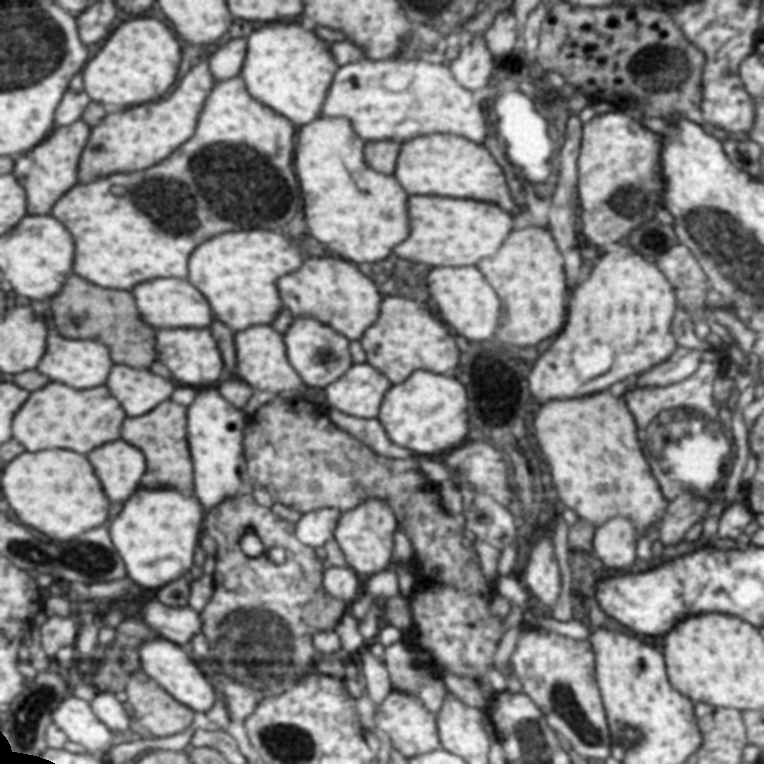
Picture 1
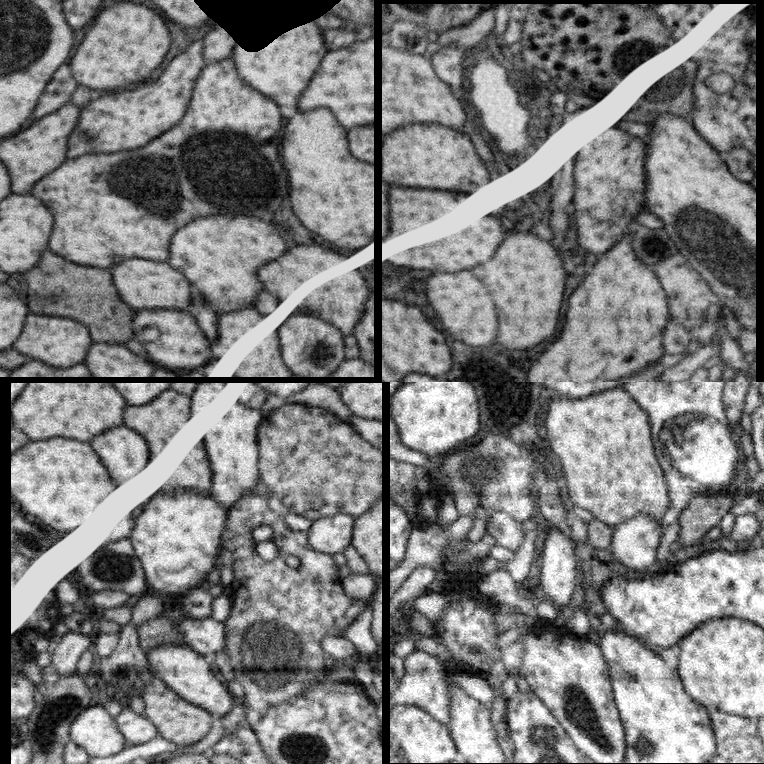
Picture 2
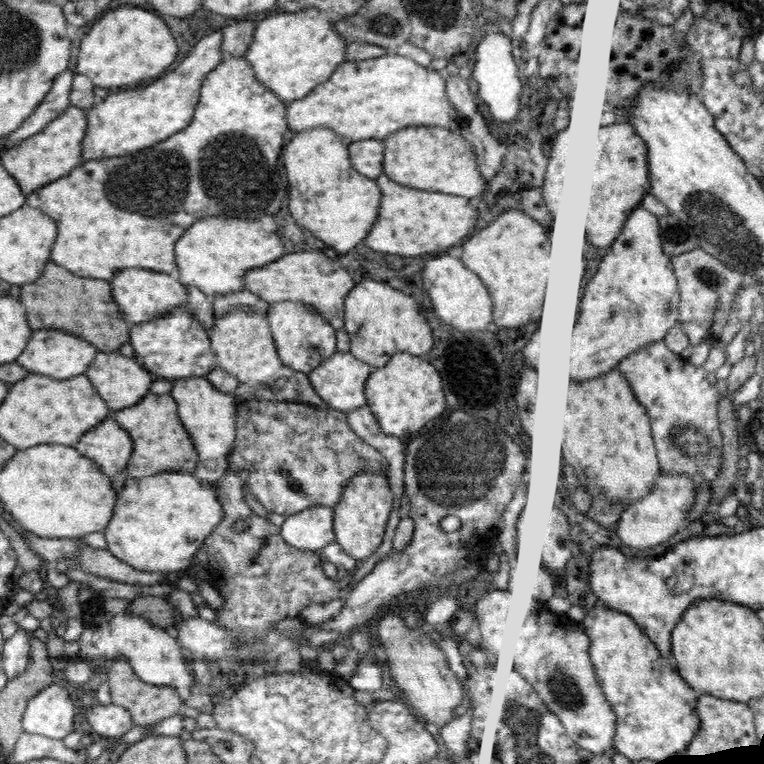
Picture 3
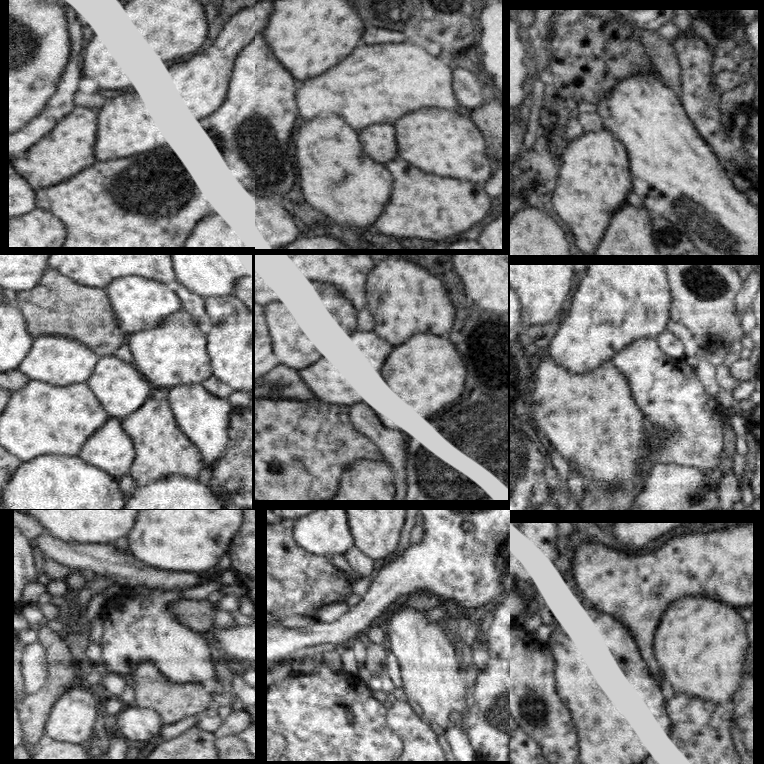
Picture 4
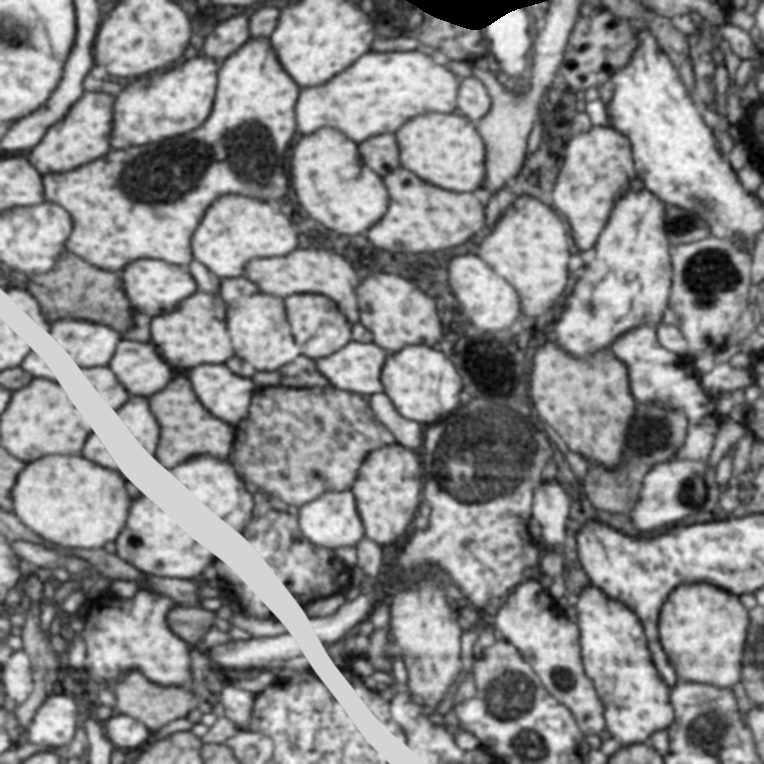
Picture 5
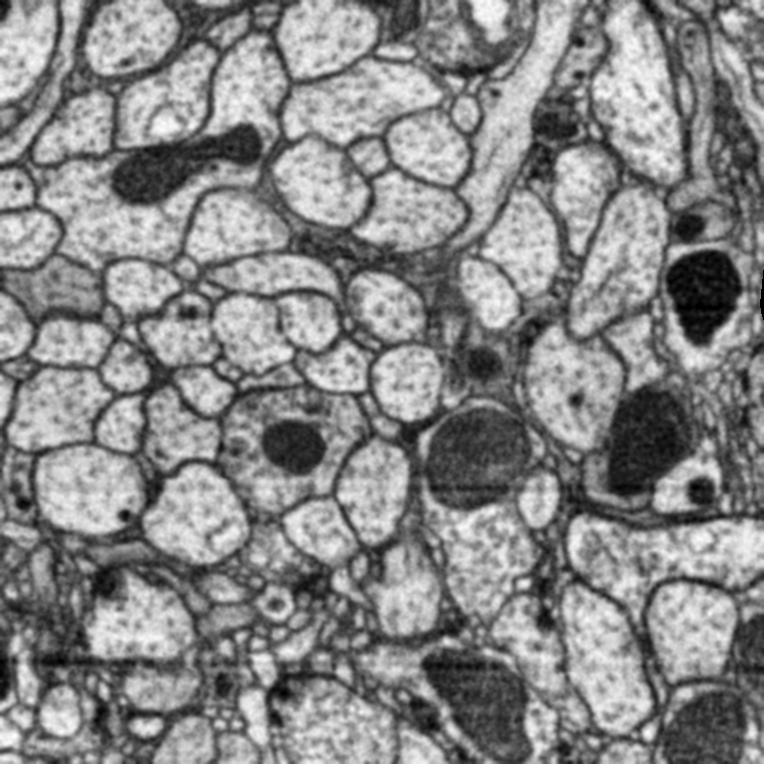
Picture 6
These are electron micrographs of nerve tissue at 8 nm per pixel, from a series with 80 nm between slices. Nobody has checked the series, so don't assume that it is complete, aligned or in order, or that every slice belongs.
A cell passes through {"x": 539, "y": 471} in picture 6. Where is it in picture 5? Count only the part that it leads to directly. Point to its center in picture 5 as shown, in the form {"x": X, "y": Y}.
{"x": 552, "y": 507}

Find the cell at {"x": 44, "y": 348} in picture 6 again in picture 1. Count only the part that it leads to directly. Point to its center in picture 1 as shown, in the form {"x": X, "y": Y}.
{"x": 85, "y": 364}

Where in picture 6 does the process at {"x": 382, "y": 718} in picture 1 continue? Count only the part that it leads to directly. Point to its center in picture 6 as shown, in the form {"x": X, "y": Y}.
{"x": 423, "y": 763}

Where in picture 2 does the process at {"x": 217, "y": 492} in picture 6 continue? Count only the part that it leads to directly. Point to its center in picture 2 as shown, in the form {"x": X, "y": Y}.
{"x": 179, "y": 534}

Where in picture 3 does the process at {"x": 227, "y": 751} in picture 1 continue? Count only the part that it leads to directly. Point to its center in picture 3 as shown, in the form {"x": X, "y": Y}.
{"x": 234, "y": 750}

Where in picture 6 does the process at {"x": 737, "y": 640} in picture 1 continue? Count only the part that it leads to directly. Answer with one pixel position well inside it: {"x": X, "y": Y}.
{"x": 692, "y": 627}

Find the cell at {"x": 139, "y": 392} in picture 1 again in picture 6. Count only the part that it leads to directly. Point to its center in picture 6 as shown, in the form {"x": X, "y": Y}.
{"x": 128, "y": 370}

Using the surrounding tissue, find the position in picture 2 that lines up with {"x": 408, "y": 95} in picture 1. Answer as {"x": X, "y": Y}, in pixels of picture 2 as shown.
{"x": 390, "y": 86}

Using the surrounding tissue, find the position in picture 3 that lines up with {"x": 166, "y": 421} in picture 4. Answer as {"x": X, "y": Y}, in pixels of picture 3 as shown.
{"x": 168, "y": 411}

